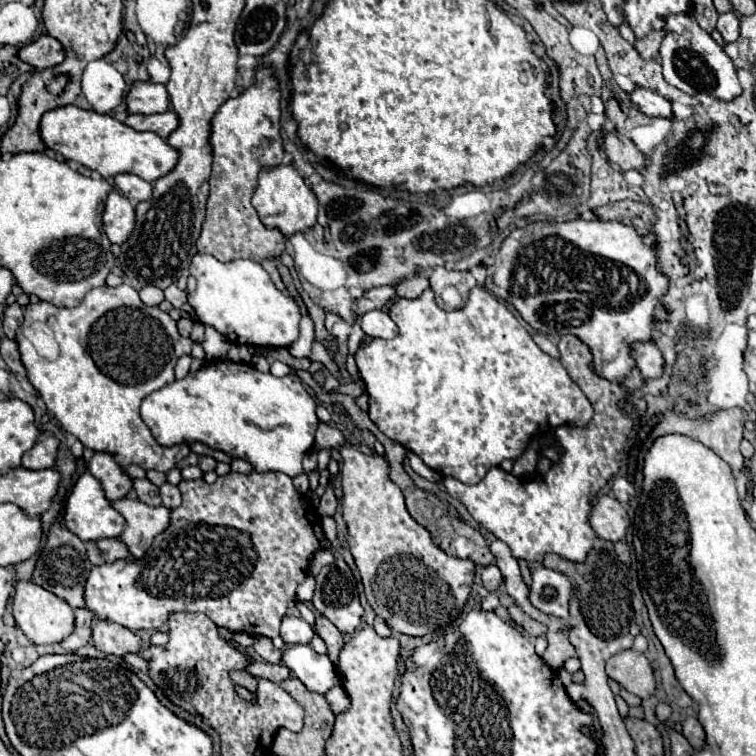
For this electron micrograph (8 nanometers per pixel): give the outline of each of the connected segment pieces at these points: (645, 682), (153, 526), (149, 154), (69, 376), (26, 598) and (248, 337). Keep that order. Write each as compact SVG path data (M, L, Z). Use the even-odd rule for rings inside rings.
M625 649L611 657L607 661L607 675L641 699L647 699L655 691L651 661L633 649Z
M119 499L113 507L127 519L127 527L121 535L133 557L143 557L153 539L169 527L171 511L163 505L151 507L139 499Z
M71 105L47 111L41 119L39 133L49 149L61 153L65 159L73 159L97 171L105 179L119 173L133 173L149 183L155 183L159 177L167 175L179 159L177 149L173 149L157 133L141 133L111 115L101 115L97 111L87 111Z
M123 283L123 285L119 285L119 287L97 287L97 289L91 289L89 293L87 293L87 297L85 297L85 301L79 305L79 307L75 307L75 309L59 309L59 307L55 307L55 305L51 305L51 303L45 303L45 301L39 301L39 303L35 303L35 305L27 305L25 307L25 325L23 327L29 327L33 321L47 321L49 317L57 317L57 319L61 319L61 321L53 321L53 329L55 329L55 339L59 341L59 345L61 345L61 351L59 351L59 355L57 355L57 359L53 359L53 361L49 361L49 359L45 359L45 357L39 357L37 355L37 351L35 351L35 345L23 335L23 329L17 333L17 343L19 343L19 349L21 349L21 361L25 363L25 367L27 367L27 377L29 377L29 381L31 381L31 385L39 391L39 395L41 395L41 399L45 401L45 405L47 405L47 409L55 415L55 419L63 425L63 429L67 431L67 433L71 433L71 435L75 435L85 447L89 447L89 449L93 449L93 451L105 451L105 453L111 453L115 459L117 459L117 463L123 467L123 469L127 469L129 465L141 465L143 469L157 469L157 471L163 471L163 473L167 473L167 471L171 471L181 459L185 459L187 455L189 455L189 445L173 445L171 449L169 447L163 447L163 445L157 445L157 441L153 439L153 435L149 433L149 427L145 425L145 421L141 421L141 415L139 415L139 405L141 405L141 401L149 395L149 393L153 393L155 389L161 389L161 387L165 387L167 383L173 383L175 381L175 375L173 375L173 369L175 369L175 363L177 363L177 359L181 357L181 355L185 355L185 353L191 353L191 347L193 347L193 341L191 339L185 339L185 337L181 337L179 335L179 331L177 331L177 323L171 319L171 315L169 313L165 313L165 311L161 311L157 305L145 305L141 299L139 299L139 293L137 293L137 289L133 289L129 283Z
M19 581L17 583L15 597L13 597L13 615L15 615L15 621L17 621L19 629L35 645L61 643L75 629L73 609L65 601L61 601L57 595L41 589L39 585L35 585L31 581Z
M197 253L191 261L189 273L197 279L197 289L189 295L189 303L199 315L201 323L213 325L231 343L257 347L289 347L299 337L299 305L291 295L279 291L269 273L255 261L217 261L213 255Z

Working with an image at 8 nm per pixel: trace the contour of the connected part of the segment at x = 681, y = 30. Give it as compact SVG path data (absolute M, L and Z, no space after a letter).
M671 15L667 17L665 25L665 39L661 45L661 65L665 81L673 87L689 93L699 95L705 93L719 101L731 101L733 97L741 95L741 85L737 79L737 69L733 61L727 57L727 53L713 41L713 37L703 31L693 15Z

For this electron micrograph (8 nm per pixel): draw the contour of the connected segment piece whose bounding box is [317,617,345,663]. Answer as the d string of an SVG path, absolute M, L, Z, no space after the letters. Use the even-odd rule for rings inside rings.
M319 617L317 619L317 633L321 635L321 639L327 643L327 655L333 663L337 663L337 657L339 657L339 651L343 649L345 641L343 641L343 633L325 617Z

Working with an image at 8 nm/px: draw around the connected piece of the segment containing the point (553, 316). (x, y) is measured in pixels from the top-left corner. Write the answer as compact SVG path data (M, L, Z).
M573 219L573 221L565 221L565 223L547 223L547 221L539 221L539 223L531 223L523 229L515 229L501 245L499 253L497 253L497 263L487 267L487 281L485 281L487 289L491 293L495 293L499 299L511 303L521 317L539 333L543 335L577 335L585 345L591 347L593 353L593 363L595 369L601 377L609 379L609 381L621 381L623 377L627 377L633 369L635 369L635 361L631 357L631 345L635 341L651 341L651 325L653 325L653 313L655 309L661 305L661 297L667 293L669 289L669 279L659 273L657 269L657 251L655 247L649 247L643 243L643 239L637 235L637 231L629 225L623 225L619 221L585 221L585 219Z

